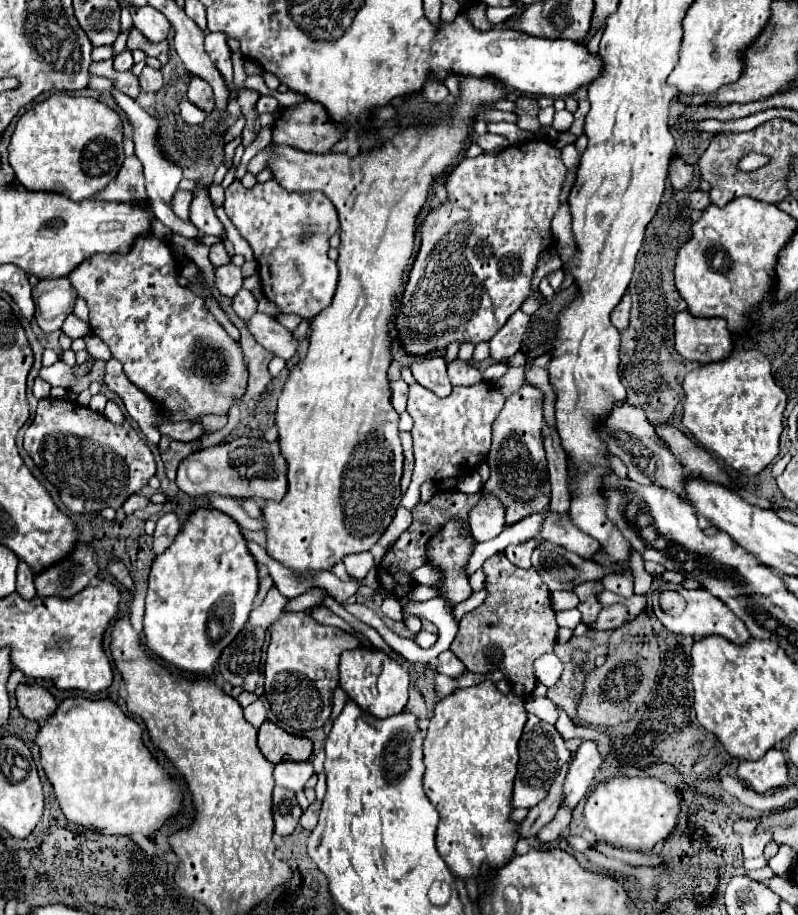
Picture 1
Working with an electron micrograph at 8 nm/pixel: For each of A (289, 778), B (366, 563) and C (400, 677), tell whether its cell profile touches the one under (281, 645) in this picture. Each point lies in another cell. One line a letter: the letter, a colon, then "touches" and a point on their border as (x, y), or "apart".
A: apart
B: apart
C: touches (339, 660)

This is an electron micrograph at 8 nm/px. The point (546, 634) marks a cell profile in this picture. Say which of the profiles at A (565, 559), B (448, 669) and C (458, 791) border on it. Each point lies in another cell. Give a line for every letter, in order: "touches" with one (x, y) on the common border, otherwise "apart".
A: touches (541, 578)
B: touches (458, 658)
C: touches (518, 696)

